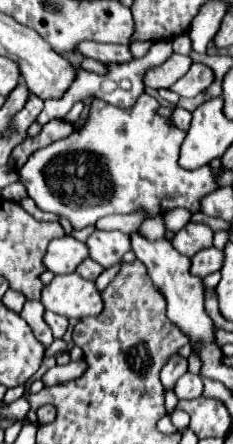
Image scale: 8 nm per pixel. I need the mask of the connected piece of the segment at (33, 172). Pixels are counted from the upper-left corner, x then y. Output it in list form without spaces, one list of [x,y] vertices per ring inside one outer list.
[[[142,94],[134,108],[120,110],[112,104],[96,100],[90,110],[86,126],[78,132],[72,132],[68,138],[48,144],[34,152],[28,162],[18,170],[20,184],[24,184],[28,196],[44,212],[56,216],[66,216],[74,228],[94,226],[100,218],[108,214],[130,214],[138,208],[144,208],[150,216],[160,216],[172,208],[186,208],[198,212],[198,202],[202,196],[216,190],[216,176],[210,166],[198,170],[184,170],[178,164],[178,150],[184,140],[184,132],[170,128],[170,120],[158,116],[160,104],[156,98]]]

